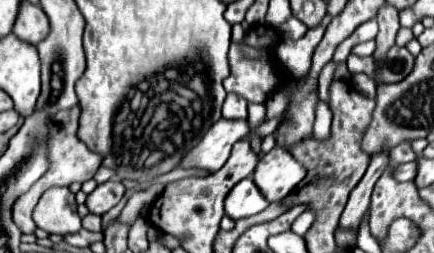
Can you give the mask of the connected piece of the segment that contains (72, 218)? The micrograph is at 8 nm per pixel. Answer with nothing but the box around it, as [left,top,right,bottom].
[33,187,81,233]

